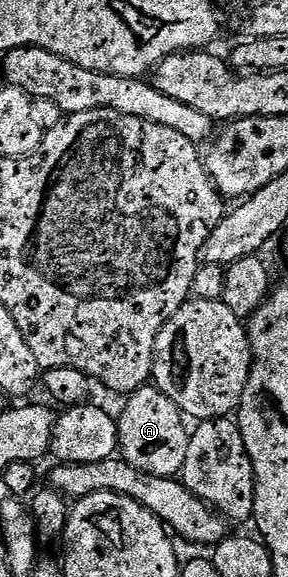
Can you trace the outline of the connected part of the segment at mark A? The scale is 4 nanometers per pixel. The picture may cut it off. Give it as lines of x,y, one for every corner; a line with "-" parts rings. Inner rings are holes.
144,386
126,397
123,413
118,413
118,451
128,464
148,476
178,477
185,466
185,454
189,450
188,421
179,407
160,388
-
187,423
187,424
186,424
-
124,452
124,453
123,453

